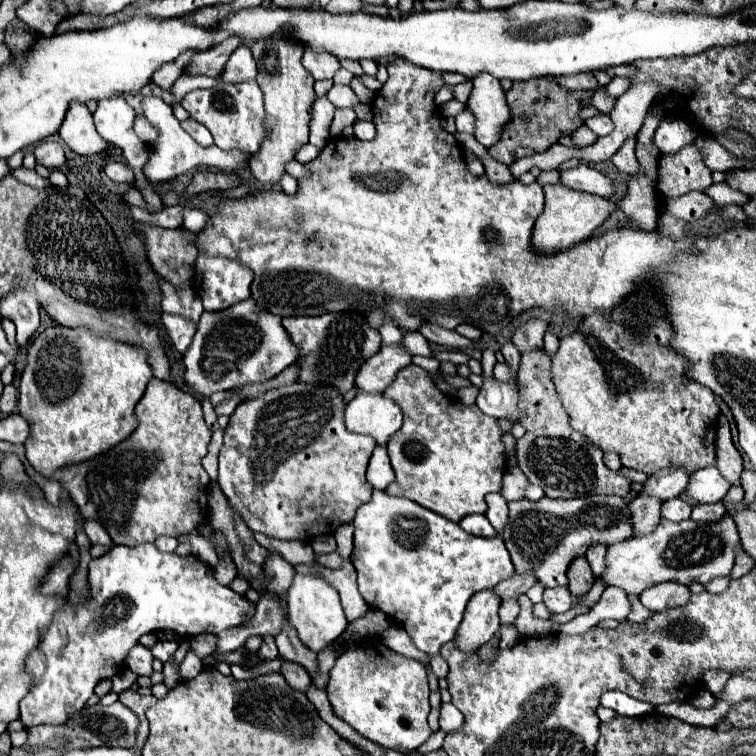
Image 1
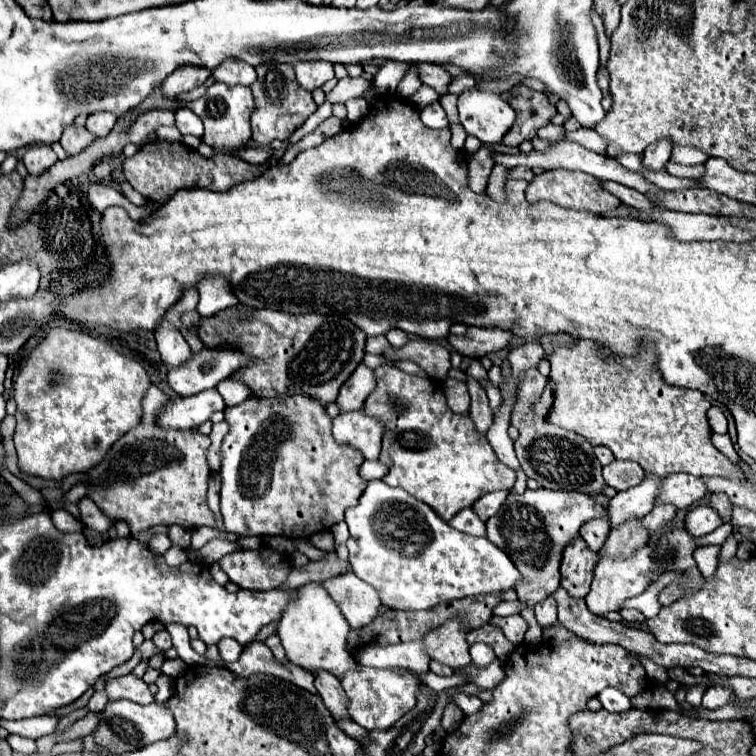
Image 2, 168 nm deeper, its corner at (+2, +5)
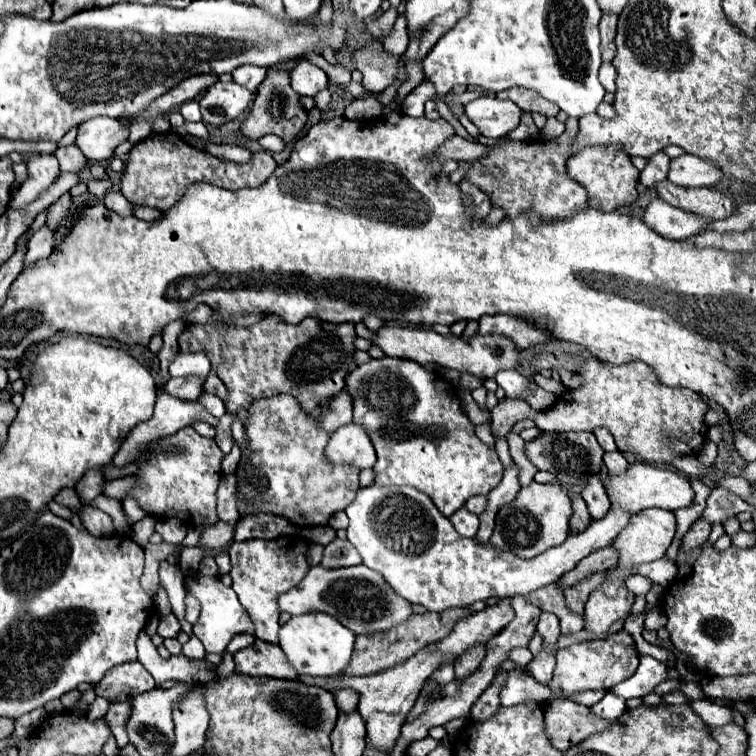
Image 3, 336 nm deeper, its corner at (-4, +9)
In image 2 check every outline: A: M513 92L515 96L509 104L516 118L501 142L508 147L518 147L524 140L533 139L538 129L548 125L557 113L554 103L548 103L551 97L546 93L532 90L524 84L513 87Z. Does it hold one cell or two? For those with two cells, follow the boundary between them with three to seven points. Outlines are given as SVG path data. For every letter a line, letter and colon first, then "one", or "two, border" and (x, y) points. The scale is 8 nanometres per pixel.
A: one

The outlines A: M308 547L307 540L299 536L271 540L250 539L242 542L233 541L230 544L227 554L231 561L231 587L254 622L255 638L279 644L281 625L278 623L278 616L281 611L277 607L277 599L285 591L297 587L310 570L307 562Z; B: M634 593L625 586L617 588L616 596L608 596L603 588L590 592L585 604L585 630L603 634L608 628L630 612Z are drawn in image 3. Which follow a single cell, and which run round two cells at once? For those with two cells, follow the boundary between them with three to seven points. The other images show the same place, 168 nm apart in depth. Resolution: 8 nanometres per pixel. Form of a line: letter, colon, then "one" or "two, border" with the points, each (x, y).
A: one
B: one

